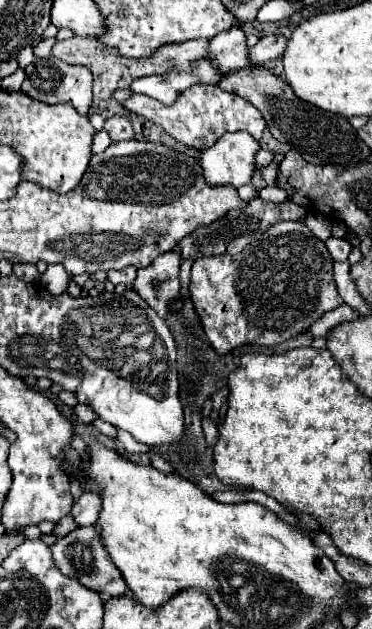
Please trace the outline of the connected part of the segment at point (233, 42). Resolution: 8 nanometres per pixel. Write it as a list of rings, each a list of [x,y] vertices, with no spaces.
[[[237,26],[217,34],[215,38],[209,38],[209,56],[207,60],[217,64],[217,70],[233,72],[239,68],[253,66],[247,62],[247,44],[245,44],[245,32]]]

